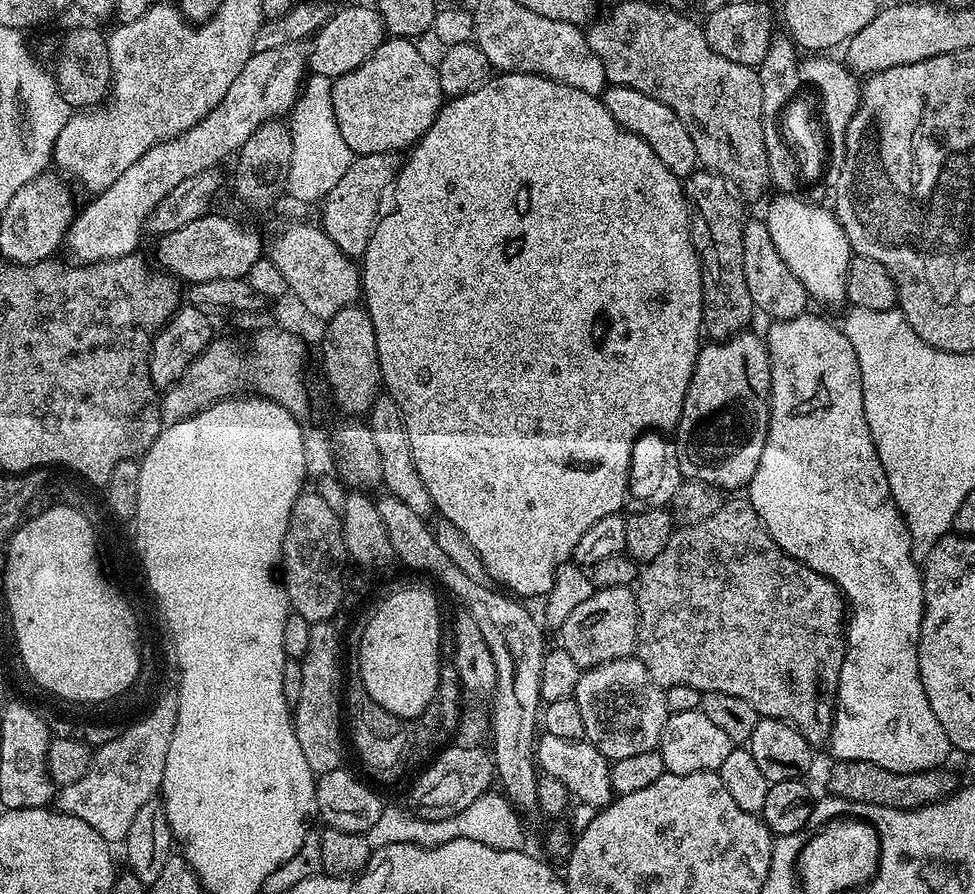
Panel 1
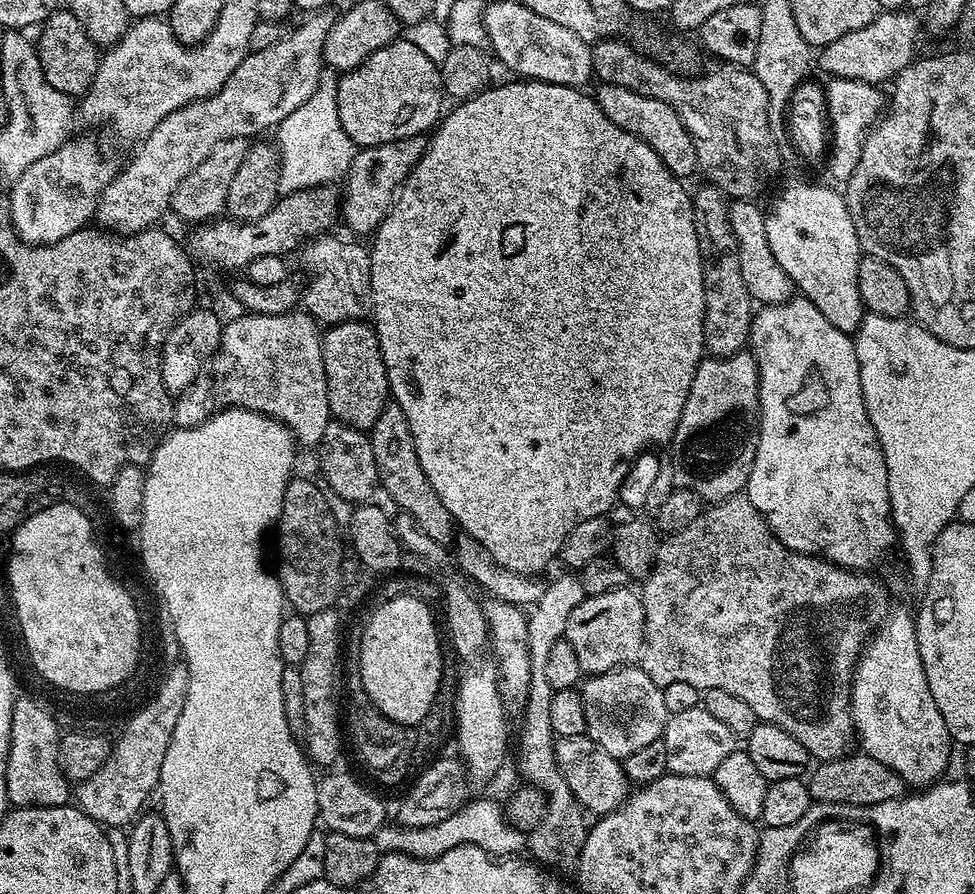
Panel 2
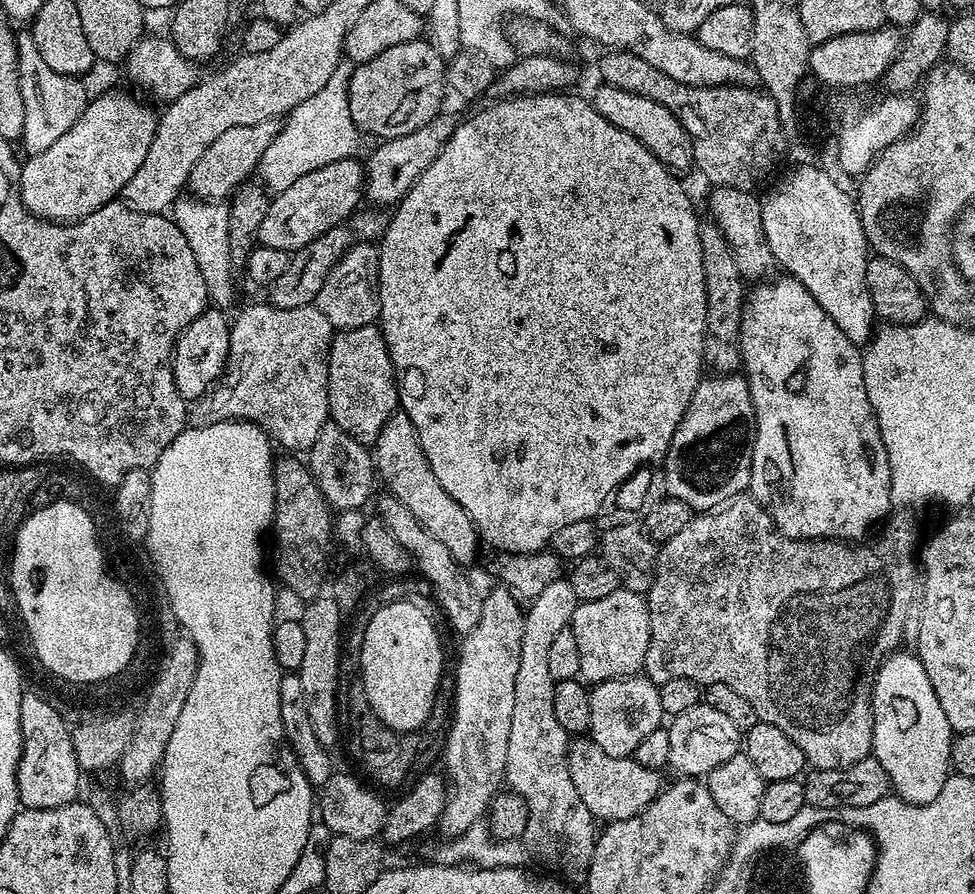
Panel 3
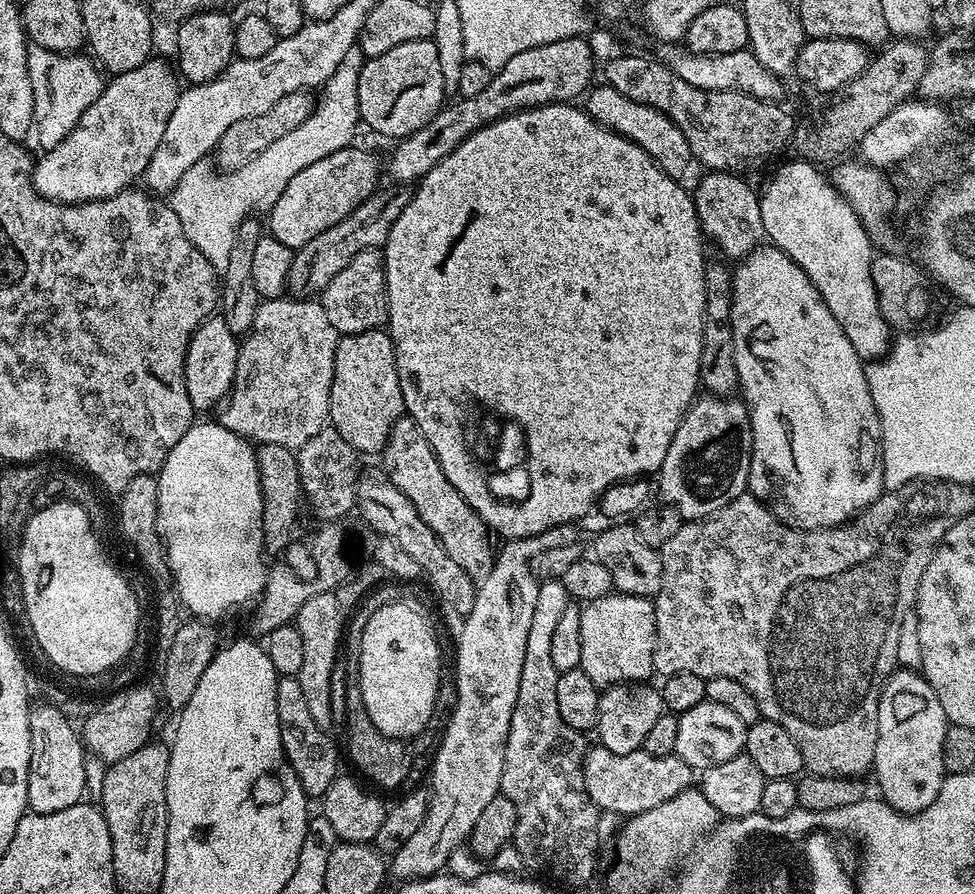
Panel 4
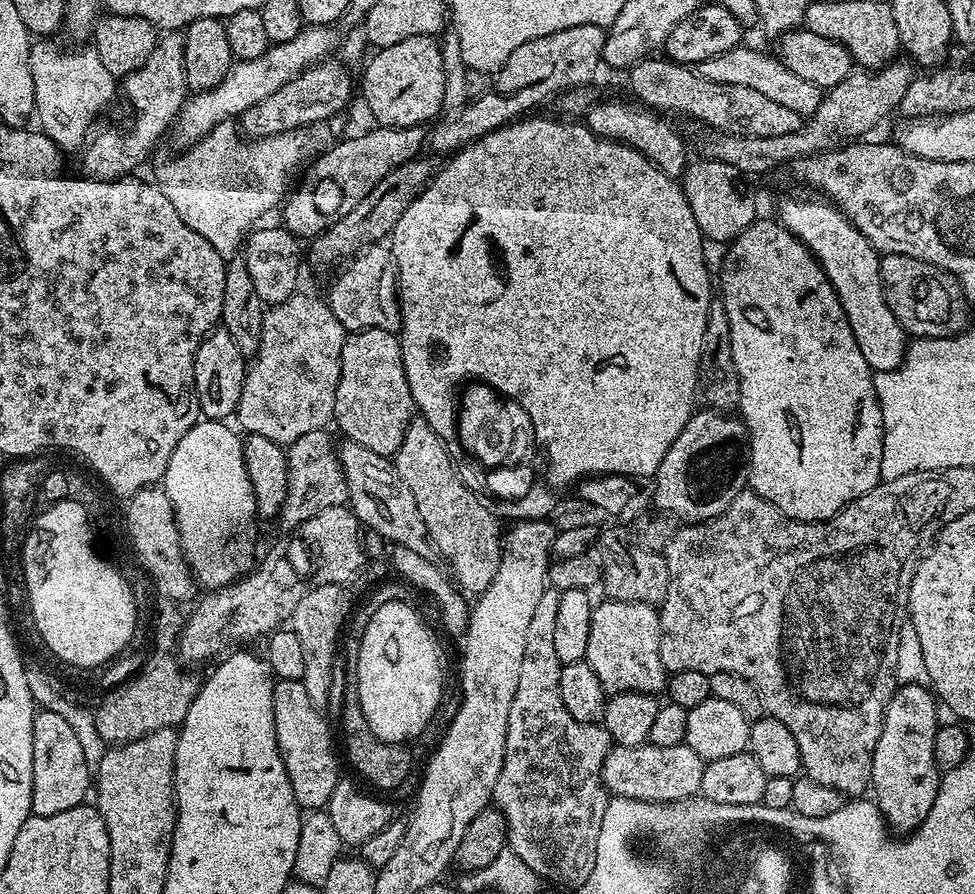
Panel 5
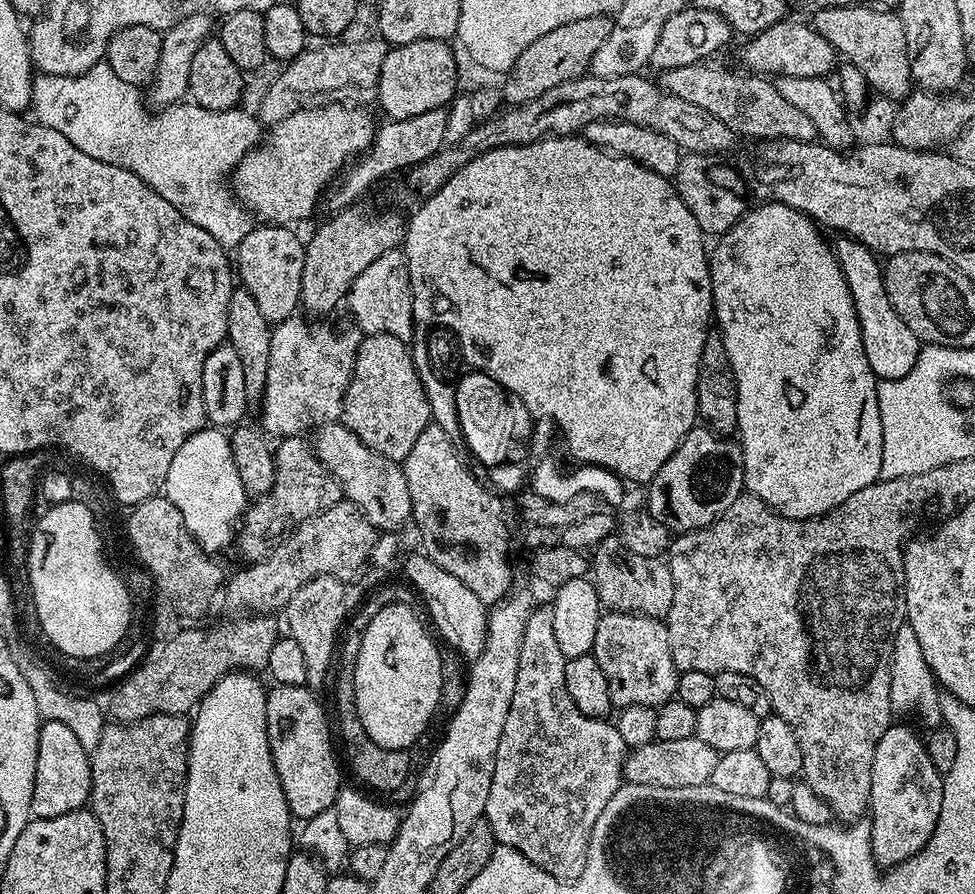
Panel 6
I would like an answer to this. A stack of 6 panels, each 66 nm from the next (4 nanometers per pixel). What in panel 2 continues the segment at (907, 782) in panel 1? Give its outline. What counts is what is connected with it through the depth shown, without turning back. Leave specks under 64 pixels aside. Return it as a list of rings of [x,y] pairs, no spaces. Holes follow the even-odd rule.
[[[849,754],[836,760],[825,760],[817,763],[807,773],[806,783],[813,801],[817,804],[849,804],[855,808],[874,806],[878,802],[890,802],[901,799],[905,795],[904,779],[890,766],[878,762],[878,758],[867,754]]]

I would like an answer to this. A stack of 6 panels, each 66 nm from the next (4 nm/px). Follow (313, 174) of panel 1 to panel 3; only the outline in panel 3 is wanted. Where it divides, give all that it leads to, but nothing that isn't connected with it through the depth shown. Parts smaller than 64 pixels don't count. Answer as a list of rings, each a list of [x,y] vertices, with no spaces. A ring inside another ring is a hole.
[[[342,58],[338,66],[334,66],[330,82],[326,82],[326,86],[318,90],[318,94],[306,98],[306,102],[302,102],[287,114],[279,134],[274,138],[274,142],[270,142],[258,165],[259,179],[273,193],[286,190],[286,186],[294,186],[294,182],[298,182],[298,178],[302,178],[302,174],[310,170],[330,166],[330,162],[350,160],[357,155],[362,133],[350,118],[348,102],[348,83],[353,67],[351,60]]]

